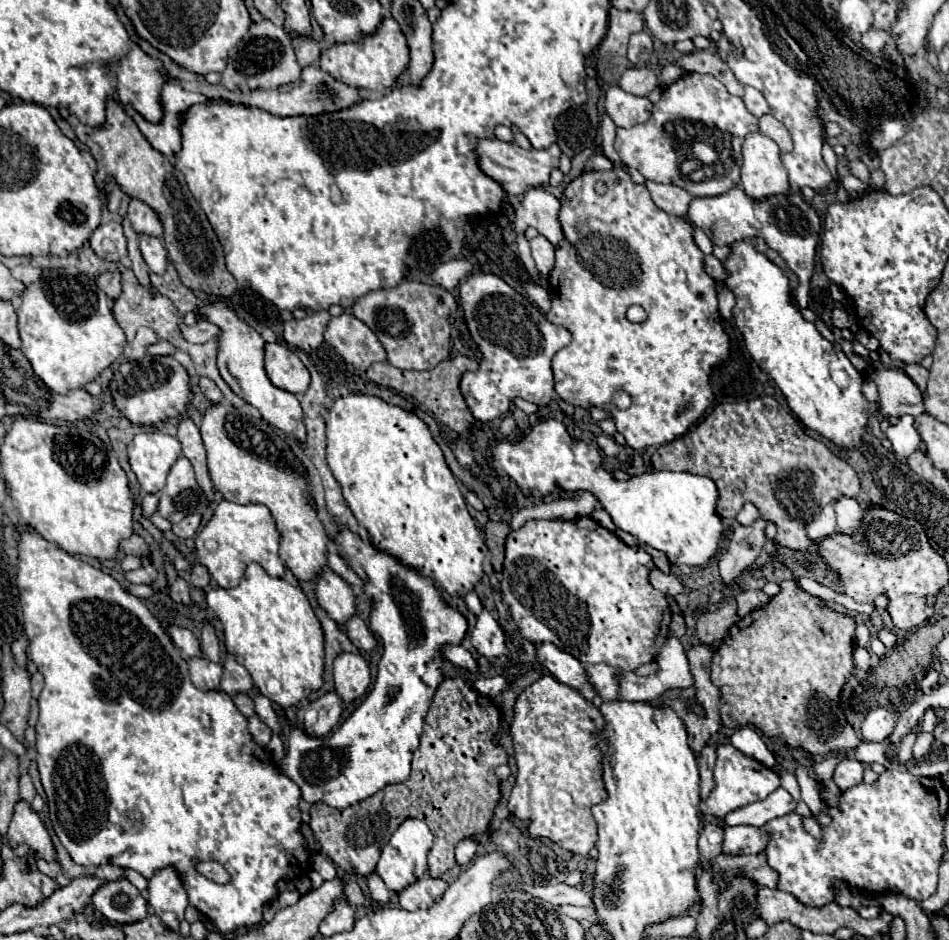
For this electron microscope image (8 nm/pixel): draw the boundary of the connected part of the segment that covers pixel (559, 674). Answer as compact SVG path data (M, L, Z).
M542 642L538 644L538 660L558 682L576 688L586 700L590 700L594 706L600 706L602 698L592 690L584 666L572 654L560 650L550 642Z

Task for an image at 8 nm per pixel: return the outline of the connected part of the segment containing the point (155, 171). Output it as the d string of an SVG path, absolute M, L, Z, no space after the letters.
M108 100L106 122L102 126L90 128L82 124L76 116L68 116L68 124L72 126L76 138L82 144L86 144L86 148L92 152L92 156L98 162L98 170L96 170L98 190L106 194L106 178L112 178L124 194L146 202L160 216L164 224L164 244L170 254L170 262L178 270L182 284L196 292L204 290L206 294L214 294L220 298L232 296L236 290L236 280L224 266L222 246L206 214L190 194L184 174L180 170L178 174L174 174L176 168L170 164L170 160L164 158L164 154L160 154L148 144L148 140L142 136L134 120L124 112L124 108L118 102Z

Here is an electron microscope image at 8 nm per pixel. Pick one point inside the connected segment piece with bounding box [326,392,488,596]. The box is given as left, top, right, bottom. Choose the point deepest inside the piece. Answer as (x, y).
(393, 475)

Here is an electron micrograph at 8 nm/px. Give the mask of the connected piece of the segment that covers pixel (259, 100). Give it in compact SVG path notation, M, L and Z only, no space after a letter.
M306 66L302 70L302 80L298 80L294 84L286 84L286 86L280 86L276 90L252 90L248 106L262 108L274 116L286 118L286 116L320 116L320 114L340 112L340 110L352 108L358 102L362 102L358 88L336 80L328 72L322 72L320 68Z

